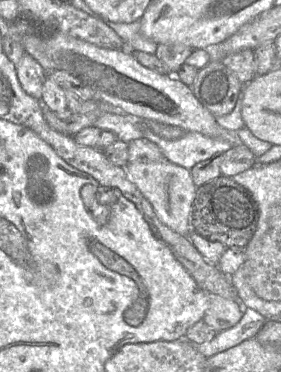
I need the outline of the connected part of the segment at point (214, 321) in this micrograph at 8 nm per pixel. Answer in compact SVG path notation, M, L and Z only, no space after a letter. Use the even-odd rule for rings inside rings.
M208 294L208 309L203 321L216 332L221 332L235 326L247 309L244 304L229 300L217 294Z

